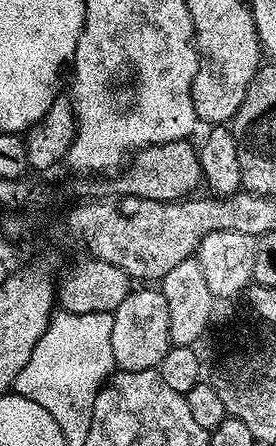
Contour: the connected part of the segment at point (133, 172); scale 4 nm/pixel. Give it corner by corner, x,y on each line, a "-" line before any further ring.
191,141
167,142
161,146
148,146
139,150
129,161
126,169
112,182
117,195
129,198
145,198
146,200
162,200
178,202
195,195
204,182
204,173
200,156

